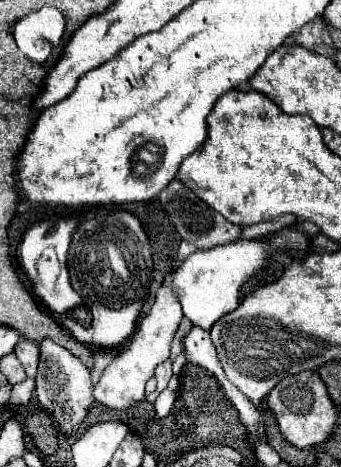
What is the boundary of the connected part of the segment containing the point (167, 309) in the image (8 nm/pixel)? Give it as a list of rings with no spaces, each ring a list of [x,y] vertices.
[[[162,285],[158,289],[156,301],[148,315],[140,319],[136,331],[128,339],[128,343],[122,347],[122,351],[116,355],[116,359],[104,369],[100,381],[94,385],[94,401],[102,403],[110,409],[128,409],[130,405],[144,399],[144,385],[154,375],[154,367],[170,357],[170,347],[174,341],[174,333],[178,331],[178,323],[182,319],[182,309],[178,299],[174,299],[174,293],[170,285]]]

